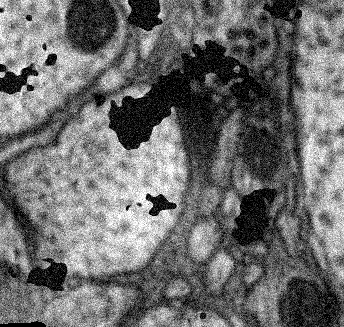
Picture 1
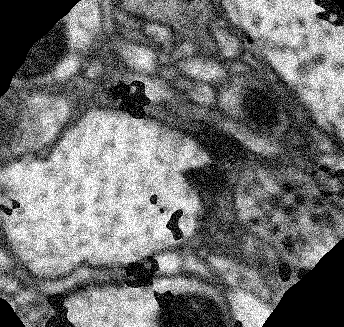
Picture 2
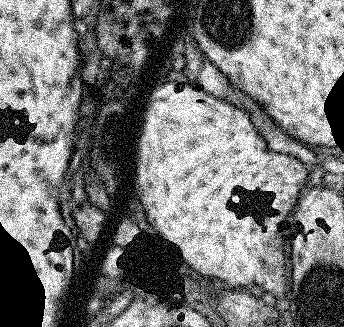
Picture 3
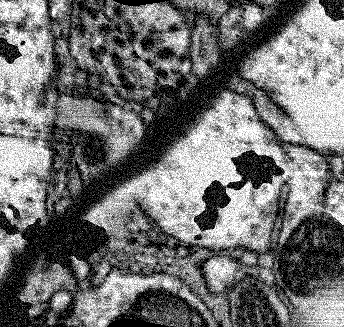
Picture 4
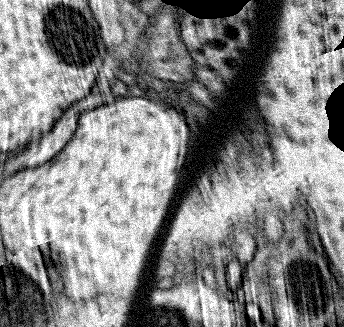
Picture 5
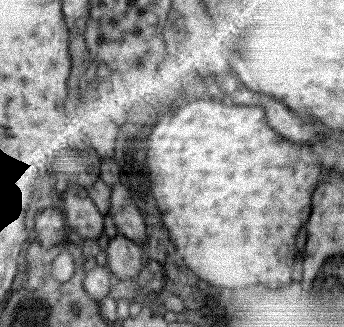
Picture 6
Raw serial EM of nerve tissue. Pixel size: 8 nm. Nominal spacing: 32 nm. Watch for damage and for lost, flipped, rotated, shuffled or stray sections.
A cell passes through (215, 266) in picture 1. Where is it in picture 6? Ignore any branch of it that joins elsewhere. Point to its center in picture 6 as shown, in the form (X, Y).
(123, 256)

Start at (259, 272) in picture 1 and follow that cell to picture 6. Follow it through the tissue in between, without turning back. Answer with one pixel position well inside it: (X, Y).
(97, 282)

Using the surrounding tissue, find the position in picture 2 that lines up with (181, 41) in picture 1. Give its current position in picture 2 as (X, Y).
(248, 240)

